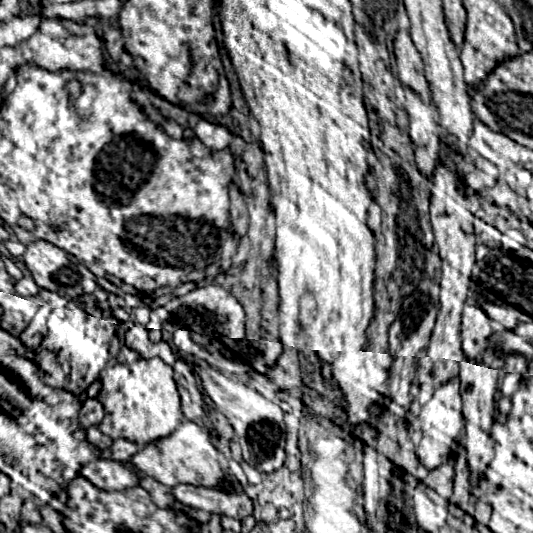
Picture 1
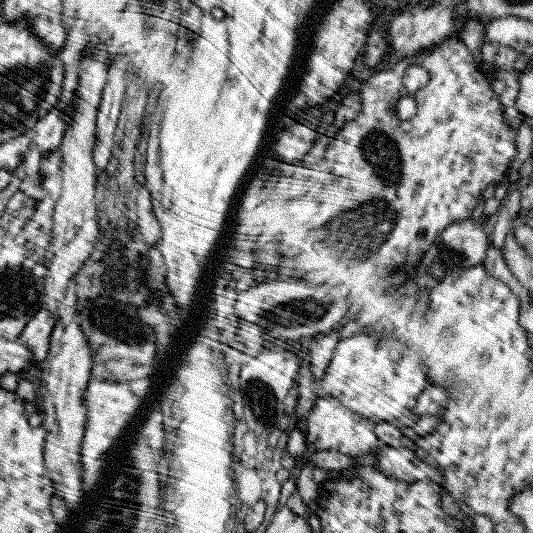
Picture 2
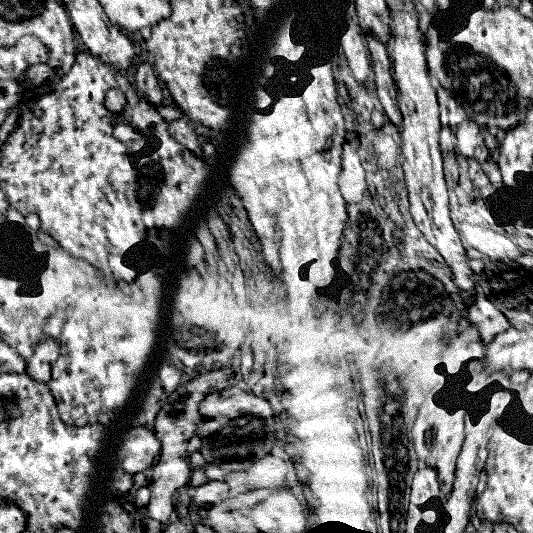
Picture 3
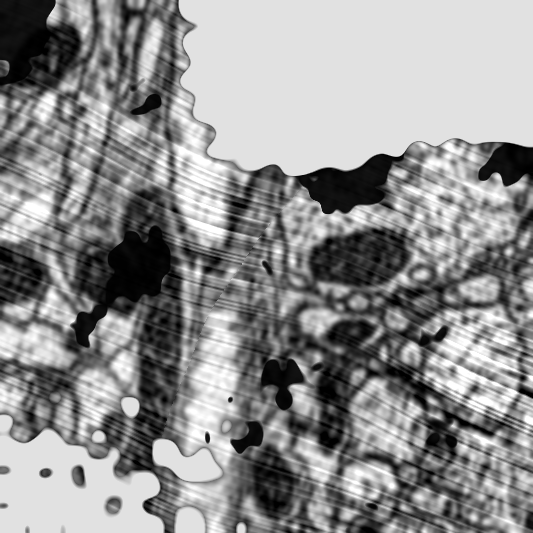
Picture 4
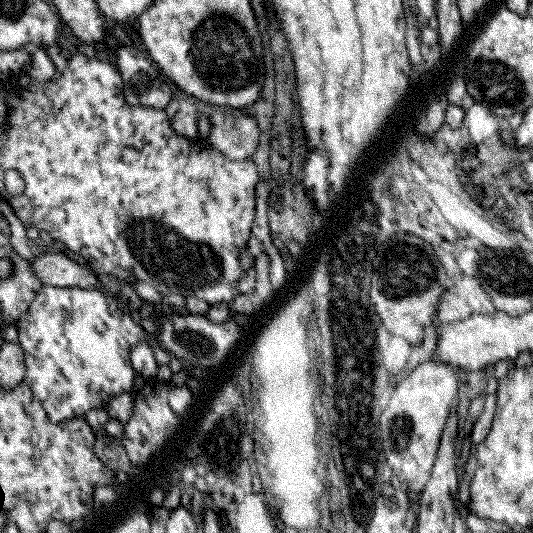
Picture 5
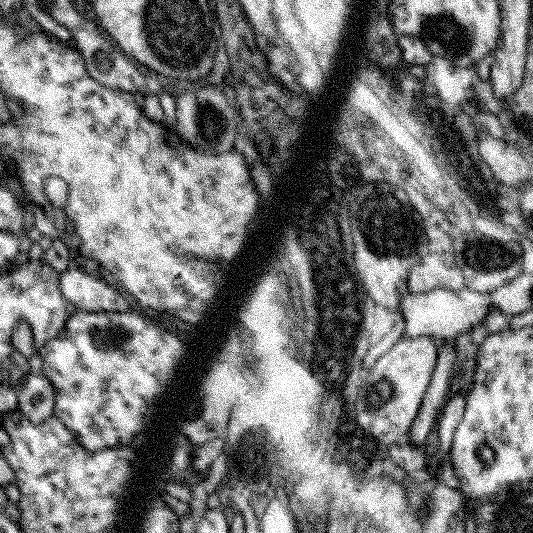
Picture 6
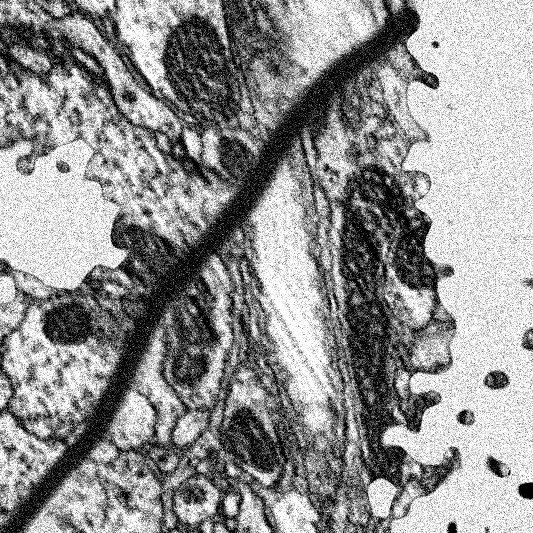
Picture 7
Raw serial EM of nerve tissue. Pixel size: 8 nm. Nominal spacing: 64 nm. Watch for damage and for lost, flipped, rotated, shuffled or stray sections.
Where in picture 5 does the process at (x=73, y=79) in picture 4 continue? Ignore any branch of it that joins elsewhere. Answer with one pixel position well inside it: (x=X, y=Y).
(x=459, y=98)

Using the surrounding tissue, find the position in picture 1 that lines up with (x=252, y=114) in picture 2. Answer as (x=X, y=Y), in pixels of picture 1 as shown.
(x=284, y=82)

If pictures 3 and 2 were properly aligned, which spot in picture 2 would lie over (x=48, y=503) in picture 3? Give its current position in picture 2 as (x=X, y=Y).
(x=502, y=488)

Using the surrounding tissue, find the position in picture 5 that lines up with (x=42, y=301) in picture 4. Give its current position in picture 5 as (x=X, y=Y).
(x=485, y=293)

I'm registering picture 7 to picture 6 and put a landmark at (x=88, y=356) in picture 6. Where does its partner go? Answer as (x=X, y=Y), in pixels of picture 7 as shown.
(x=46, y=346)

